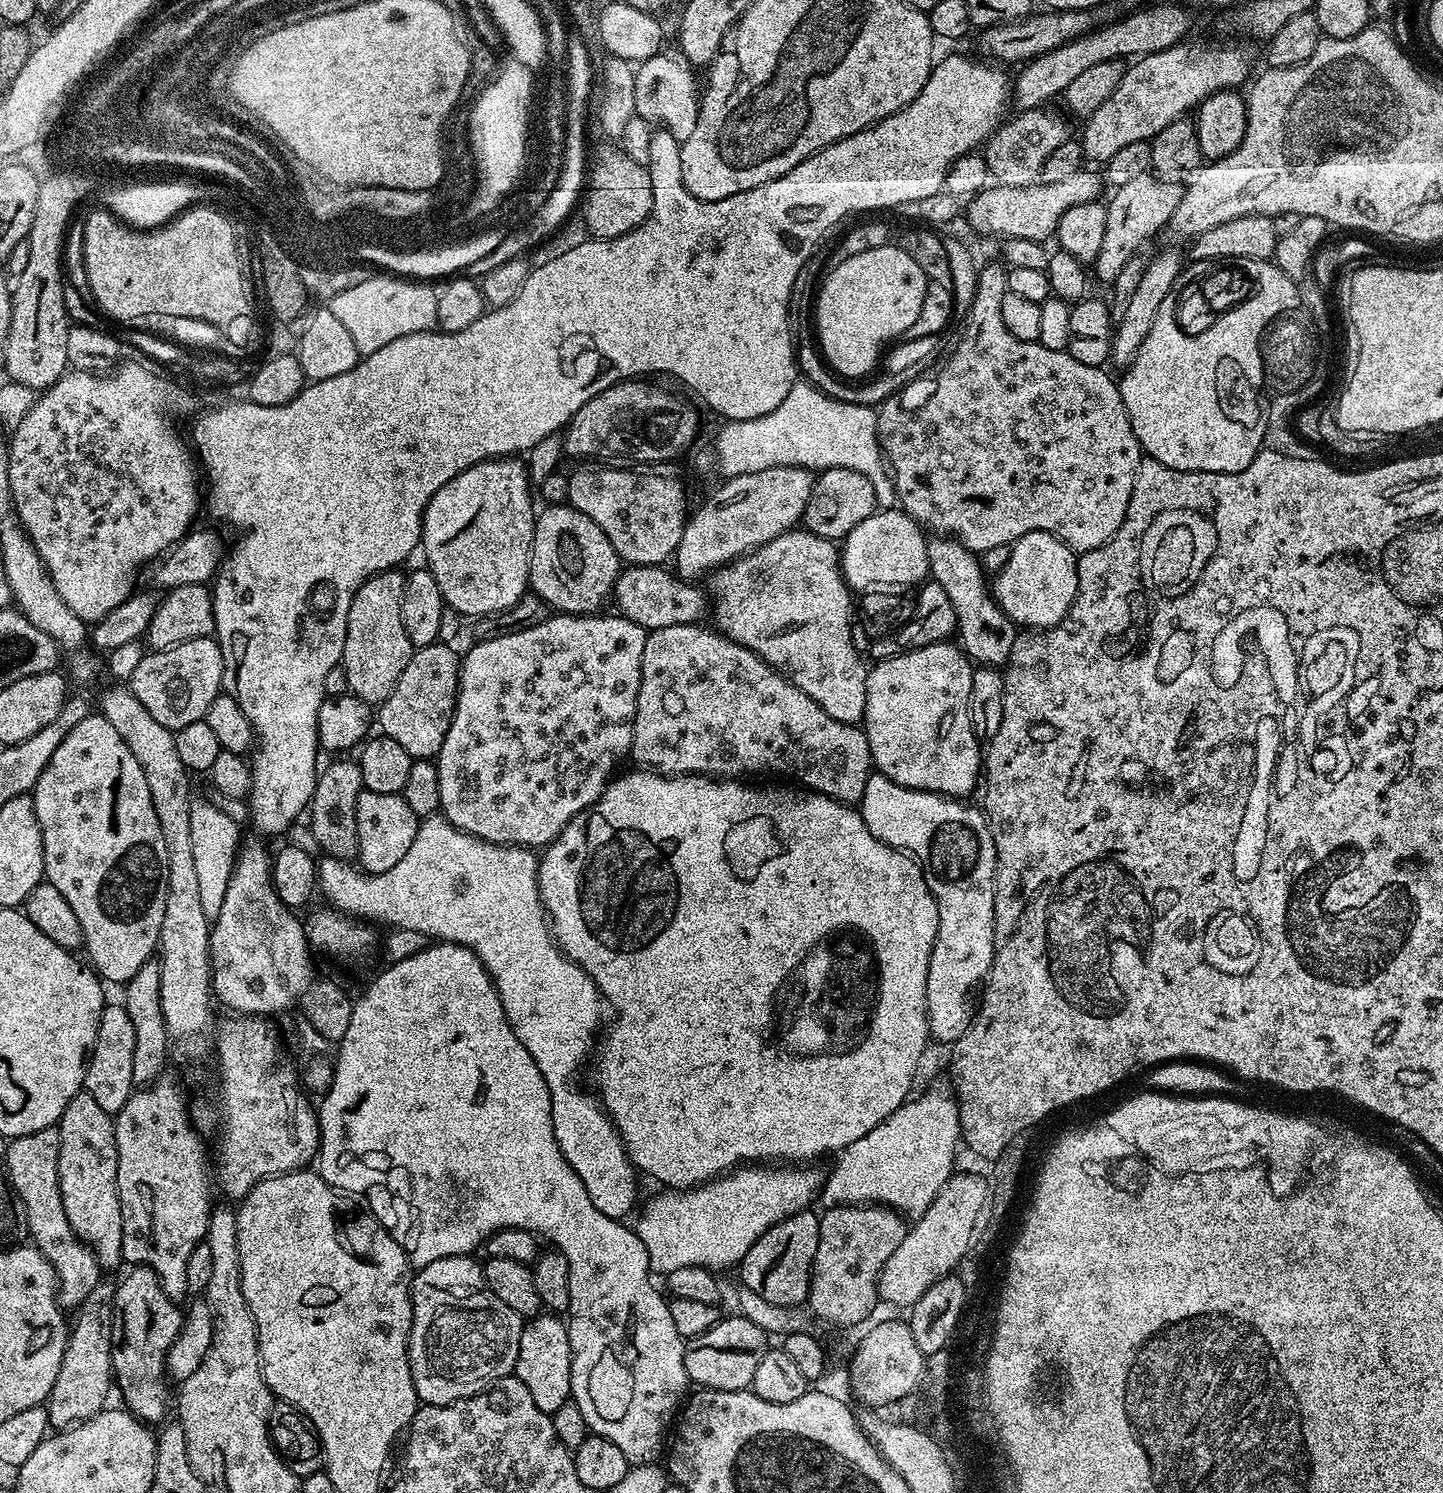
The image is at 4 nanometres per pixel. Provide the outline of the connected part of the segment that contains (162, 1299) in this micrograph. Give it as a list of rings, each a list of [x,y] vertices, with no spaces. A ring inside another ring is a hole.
[[[132,1266],[127,1270],[129,1272],[126,1273],[121,1280],[118,1280],[118,1283],[116,1284],[116,1299],[114,1301],[114,1315],[112,1318],[112,1371],[114,1373],[114,1384],[118,1389],[118,1392],[120,1388],[121,1394],[124,1395],[124,1401],[122,1401],[123,1407],[131,1412],[132,1415],[138,1417],[139,1420],[143,1420],[145,1424],[156,1426],[165,1419],[163,1416],[166,1415],[167,1412],[170,1412],[170,1392],[168,1396],[168,1384],[170,1385],[170,1380],[166,1375],[166,1361],[170,1346],[178,1338],[180,1329],[184,1327],[185,1313],[182,1311],[182,1308],[180,1312],[181,1305],[177,1303],[177,1301],[171,1300],[166,1294],[166,1290],[162,1290],[162,1282],[158,1282],[158,1274],[154,1274],[154,1270],[150,1270],[143,1266]]]

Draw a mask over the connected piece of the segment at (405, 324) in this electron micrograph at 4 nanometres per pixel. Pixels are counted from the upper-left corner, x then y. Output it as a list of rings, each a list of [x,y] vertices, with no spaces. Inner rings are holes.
[[[393,274],[369,275],[368,281],[365,284],[350,286],[350,290],[342,290],[338,295],[333,296],[330,301],[330,307],[334,318],[338,318],[338,322],[342,322],[342,326],[346,326],[350,338],[355,339],[354,346],[361,350],[381,348],[384,346],[384,336],[392,336],[393,338],[390,338],[390,342],[394,342],[394,338],[402,338],[404,334],[427,332],[429,329],[424,325],[424,320],[436,320],[436,318],[424,316],[416,308],[416,282]]]

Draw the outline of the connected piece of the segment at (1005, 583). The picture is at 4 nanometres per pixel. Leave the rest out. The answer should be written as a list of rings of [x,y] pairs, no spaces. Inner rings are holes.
[[[1031,532],[1018,538],[1007,549],[1008,561],[1000,568],[1000,573],[990,584],[990,591],[1000,609],[1012,623],[1024,630],[1052,628],[1064,621],[1064,616],[1072,609],[1078,590],[1077,553],[1057,536],[1048,532]]]

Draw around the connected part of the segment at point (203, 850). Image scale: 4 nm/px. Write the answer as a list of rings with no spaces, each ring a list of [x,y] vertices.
[[[202,798],[202,800],[193,801],[190,810],[190,839],[199,895],[204,914],[210,922],[215,920],[221,912],[223,899],[226,896],[230,874],[236,862],[236,853],[242,842],[238,832],[240,832],[240,826],[209,800]]]

